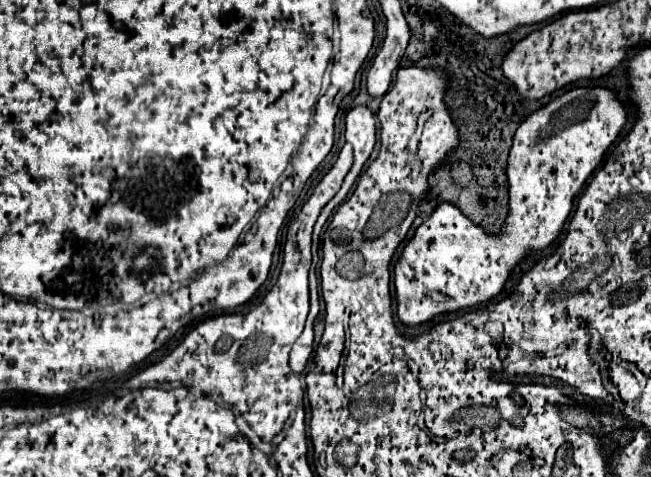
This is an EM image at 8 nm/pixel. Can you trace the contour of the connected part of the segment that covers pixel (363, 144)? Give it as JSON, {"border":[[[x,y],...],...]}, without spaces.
{"border":[[[354,107],[346,115],[346,141],[352,143],[352,149],[354,149],[352,171],[348,171],[340,191],[336,193],[336,197],[330,199],[330,203],[320,213],[318,223],[324,223],[328,219],[328,215],[330,215],[330,211],[334,207],[338,207],[346,199],[350,187],[354,185],[356,177],[364,169],[364,163],[366,163],[366,159],[370,157],[370,153],[372,153],[372,149],[376,145],[376,121],[372,119],[372,113],[370,113],[368,107]]]}

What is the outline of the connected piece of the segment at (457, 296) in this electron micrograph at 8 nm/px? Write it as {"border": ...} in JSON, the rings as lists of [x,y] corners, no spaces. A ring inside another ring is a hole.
{"border":[[[576,87],[556,97],[548,105],[528,115],[514,133],[512,147],[506,163],[508,179],[508,215],[498,233],[488,233],[474,221],[470,221],[456,205],[438,203],[432,215],[416,229],[412,239],[406,241],[392,272],[396,290],[396,315],[406,327],[416,327],[432,321],[438,315],[454,313],[458,309],[470,309],[490,303],[498,297],[514,271],[530,253],[550,247],[572,211],[572,201],[602,163],[606,149],[616,141],[620,131],[628,123],[628,107],[606,87]]]}

